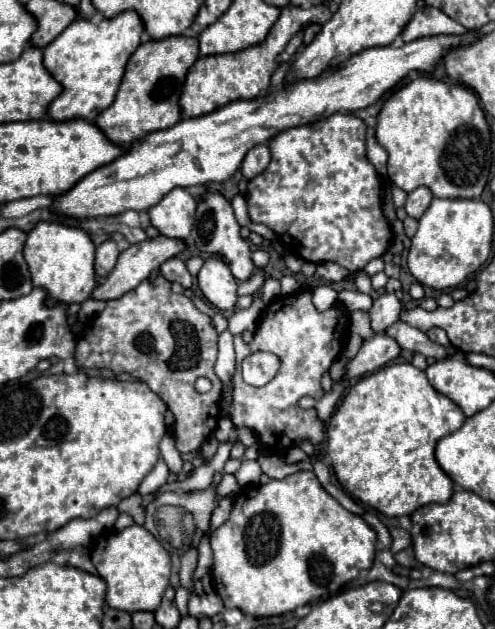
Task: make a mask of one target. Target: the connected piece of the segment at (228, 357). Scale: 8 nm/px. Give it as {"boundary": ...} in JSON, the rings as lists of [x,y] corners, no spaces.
{"boundary":[[[224,331],[218,337],[218,361],[216,361],[216,375],[222,383],[230,383],[236,369],[234,361],[234,347],[232,347],[232,333]]]}

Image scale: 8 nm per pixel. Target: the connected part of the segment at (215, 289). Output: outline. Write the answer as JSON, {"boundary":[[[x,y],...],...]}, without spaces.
{"boundary":[[[210,257],[204,261],[198,273],[198,287],[204,297],[220,311],[232,309],[238,301],[238,281],[232,277],[228,265],[220,257]]]}

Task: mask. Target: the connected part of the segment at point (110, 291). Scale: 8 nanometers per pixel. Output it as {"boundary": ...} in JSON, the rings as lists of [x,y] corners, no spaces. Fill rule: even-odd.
{"boundary":[[[158,237],[158,239],[150,239],[144,241],[140,245],[130,245],[124,253],[120,253],[118,263],[114,267],[114,271],[106,277],[104,283],[100,283],[94,291],[92,291],[92,299],[96,301],[108,301],[108,299],[120,299],[120,295],[126,295],[128,291],[136,289],[152,271],[156,271],[166,259],[178,255],[184,249],[184,241],[178,239],[168,239],[168,237]]]}

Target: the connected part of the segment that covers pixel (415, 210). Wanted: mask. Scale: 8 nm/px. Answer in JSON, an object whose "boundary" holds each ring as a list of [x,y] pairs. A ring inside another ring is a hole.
{"boundary":[[[418,187],[418,189],[414,189],[412,193],[408,193],[408,201],[406,201],[404,209],[406,209],[406,213],[408,213],[410,217],[420,219],[420,217],[424,215],[424,211],[428,209],[430,201],[432,201],[430,189],[428,189],[428,187]]]}

